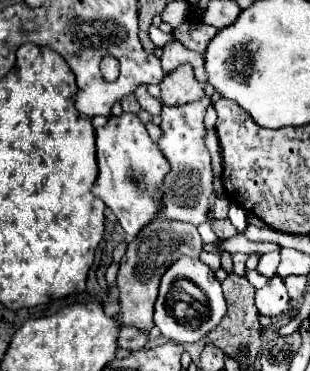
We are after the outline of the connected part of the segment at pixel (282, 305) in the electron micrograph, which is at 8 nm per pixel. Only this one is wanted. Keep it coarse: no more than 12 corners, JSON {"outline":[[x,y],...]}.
{"outline":[[280,276],[256,290],[256,308],[274,318],[288,312],[290,298]]}

